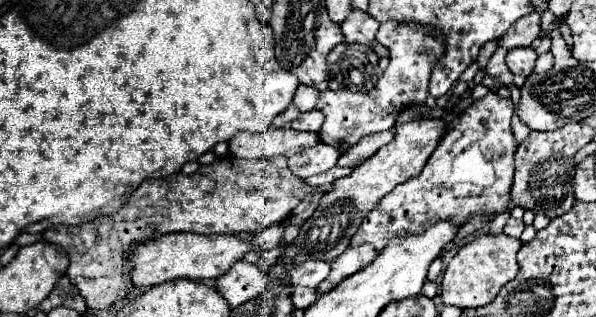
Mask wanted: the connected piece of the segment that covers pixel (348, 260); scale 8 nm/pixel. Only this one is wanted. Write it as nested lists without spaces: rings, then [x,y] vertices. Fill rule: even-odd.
[[[363,244],[359,248],[349,248],[347,252],[343,252],[343,256],[339,256],[339,260],[331,262],[331,274],[319,284],[319,292],[325,294],[331,288],[339,286],[345,278],[353,276],[355,272],[359,272],[367,264],[371,264],[375,260],[375,256],[377,256],[377,252],[369,244]]]

